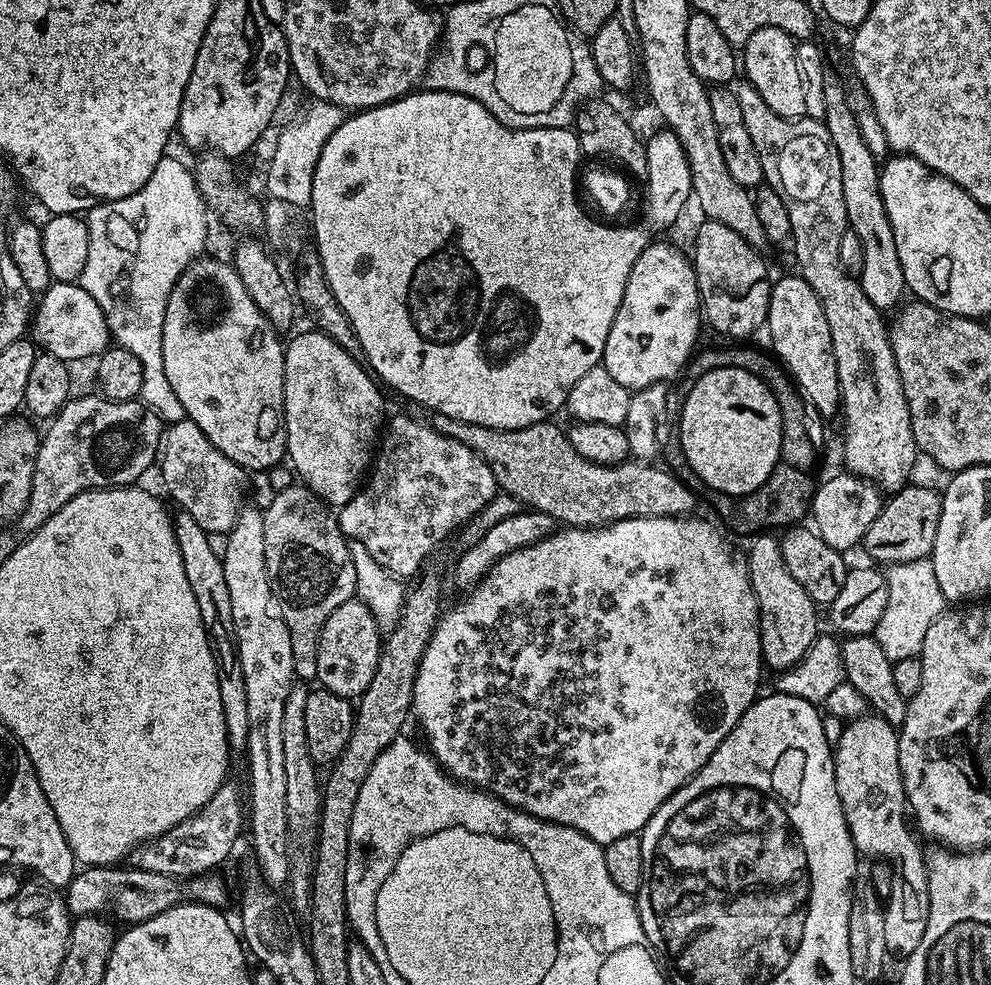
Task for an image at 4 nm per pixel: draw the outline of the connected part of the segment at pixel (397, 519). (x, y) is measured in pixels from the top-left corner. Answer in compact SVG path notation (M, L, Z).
M396 416L389 424L387 421L382 432L382 444L366 483L356 491L354 498L350 498L350 502L339 509L340 529L348 540L362 542L362 546L370 550L370 558L374 558L374 562L381 564L387 572L401 578L415 577L421 571L419 568L424 559L447 538L448 532L455 533L496 496L496 479L492 467L472 452L470 446L412 416Z

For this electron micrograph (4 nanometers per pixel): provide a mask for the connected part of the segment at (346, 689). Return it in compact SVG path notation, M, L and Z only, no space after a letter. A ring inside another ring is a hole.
M355 598L342 602L342 606L338 606L338 610L326 618L318 638L316 680L319 687L355 701L368 689L370 682L374 682L374 670L378 670L381 647L382 629L374 614L370 614L370 606Z

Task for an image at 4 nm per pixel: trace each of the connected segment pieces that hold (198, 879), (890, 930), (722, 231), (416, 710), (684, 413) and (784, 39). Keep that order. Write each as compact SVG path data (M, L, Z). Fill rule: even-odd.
M135 866L124 867L81 867L66 889L69 913L76 918L102 916L111 918L113 921L121 920L121 925L131 926L146 922L183 900L213 906L224 906L228 900L228 888L224 885L224 880L216 876L220 874L199 874L181 883L175 876L163 876ZM180 884L184 884L184 888Z
M865 714L856 720L845 723L842 738L834 745L834 770L836 771L836 785L838 798L842 802L843 812L851 815L852 796L892 796L892 808L880 812L876 816L876 825L872 828L872 848L882 852L883 857L893 858L898 879L893 886L892 895L886 904L884 917L886 918L886 942L888 952L901 952L901 957L906 958L914 950L918 950L918 942L922 942L922 934L926 934L926 922L930 914L930 890L928 889L928 861L925 849L916 845L916 840L908 832L900 832L904 828L904 812L907 811L904 783L898 766L898 732L890 722L877 714Z
M701 219L696 232L696 245L690 248L692 267L696 270L696 285L700 291L702 316L716 332L724 336L748 336L765 327L773 281L768 280L768 268L761 253L734 234L722 222Z
M693 515L687 516L655 516L654 518L626 518L614 524L605 524L599 528L574 528L561 527L551 532L546 538L535 540L524 548L513 552L507 552L500 560L495 561L492 567L480 577L480 581L471 589L472 593L461 604L456 604L452 609L445 611L436 621L436 629L432 631L430 642L420 659L418 674L414 678L414 694L412 695L411 715L420 723L424 736L428 739L427 751L440 763L440 767L454 780L459 780L471 787L479 788L485 792L491 792L499 800L505 800L512 808L518 808L521 812L530 814L539 820L548 820L552 824L570 826L586 838L590 838L598 845L606 845L614 842L614 838L631 836L643 832L646 822L656 813L662 805L674 795L678 789L690 779L692 775L703 766L718 750L718 746L734 730L734 726L746 714L748 707L758 699L760 688L760 668L762 669L762 657L760 655L760 607L756 601L756 595L750 582L748 562L743 551L735 552L728 545L728 540L712 528L708 520L694 520Z
M741 368L712 369L703 374L681 406L678 425L679 442L686 462L701 479L704 488L732 496L750 495L764 482L773 479L772 471L781 463L782 414L778 410L776 395L768 389L768 381L763 376L755 376Z
M763 28L751 36L742 49L742 72L747 83L762 94L762 102L774 110L774 114L785 116L788 120L808 116L806 97L802 91L802 74L798 74L798 58L796 57L797 41L790 34L777 28Z

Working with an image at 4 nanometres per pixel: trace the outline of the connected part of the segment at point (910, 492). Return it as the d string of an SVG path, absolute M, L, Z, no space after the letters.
M915 482L887 497L878 518L874 518L870 530L866 530L862 549L869 561L880 566L891 566L902 562L927 560L931 557L934 538L938 534L938 522L942 514L942 496L932 488L923 488Z

